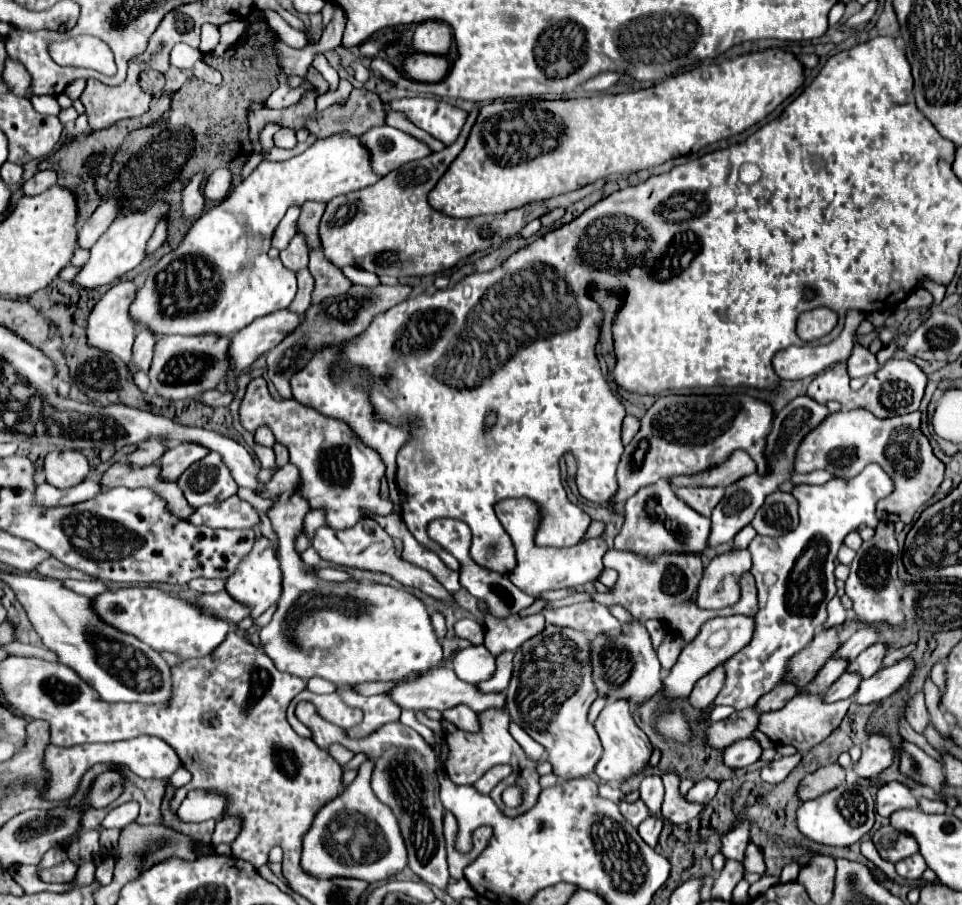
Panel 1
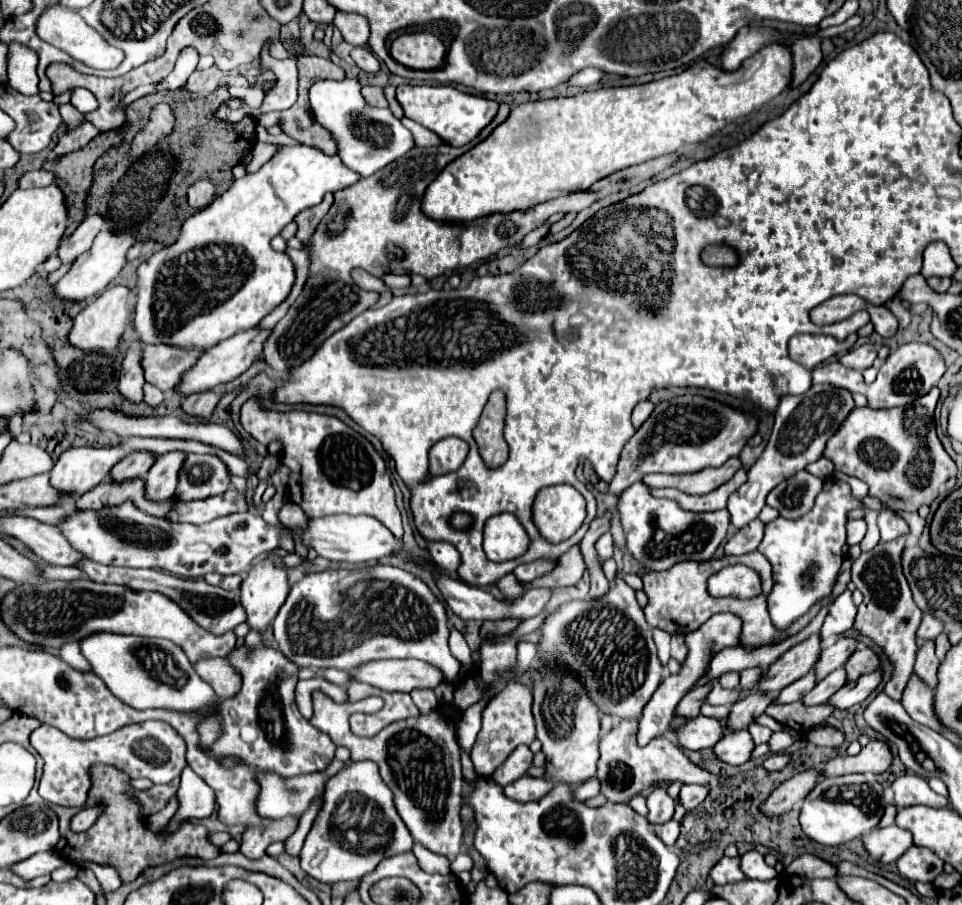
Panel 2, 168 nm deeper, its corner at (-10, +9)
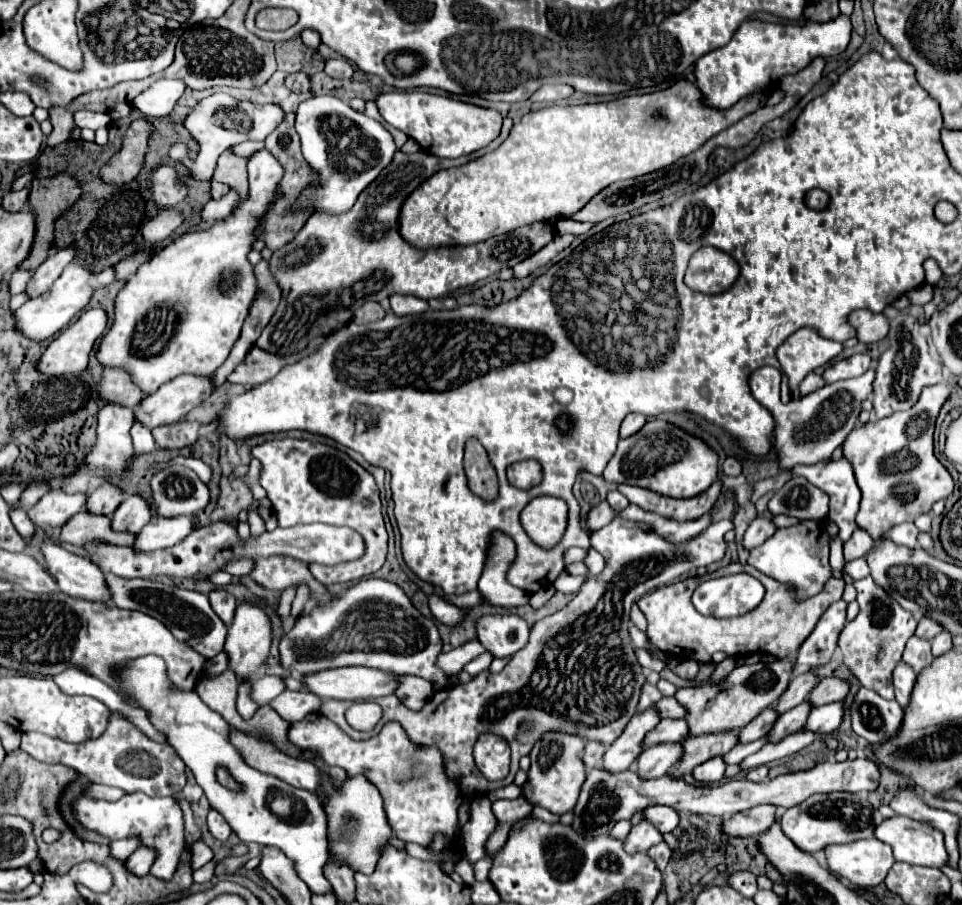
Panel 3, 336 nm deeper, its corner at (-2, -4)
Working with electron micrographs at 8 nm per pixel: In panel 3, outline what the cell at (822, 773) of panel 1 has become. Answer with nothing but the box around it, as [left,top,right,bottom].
[723,806,777,836]

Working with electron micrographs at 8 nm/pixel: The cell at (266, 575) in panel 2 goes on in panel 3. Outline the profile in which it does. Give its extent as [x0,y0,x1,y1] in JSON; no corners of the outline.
[225,602,271,680]

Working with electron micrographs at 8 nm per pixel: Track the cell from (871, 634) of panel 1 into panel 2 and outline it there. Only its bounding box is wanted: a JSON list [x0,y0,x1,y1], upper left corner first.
[813,637,855,681]

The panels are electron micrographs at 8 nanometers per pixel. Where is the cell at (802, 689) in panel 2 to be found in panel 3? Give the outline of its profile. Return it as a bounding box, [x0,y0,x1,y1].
[739,708,779,744]

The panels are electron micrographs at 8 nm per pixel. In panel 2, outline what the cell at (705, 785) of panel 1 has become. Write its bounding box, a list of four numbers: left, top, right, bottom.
[677,785,709,811]

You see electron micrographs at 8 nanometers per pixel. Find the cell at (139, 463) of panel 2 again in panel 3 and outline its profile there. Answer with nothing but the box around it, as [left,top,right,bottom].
[87,482,123,514]

